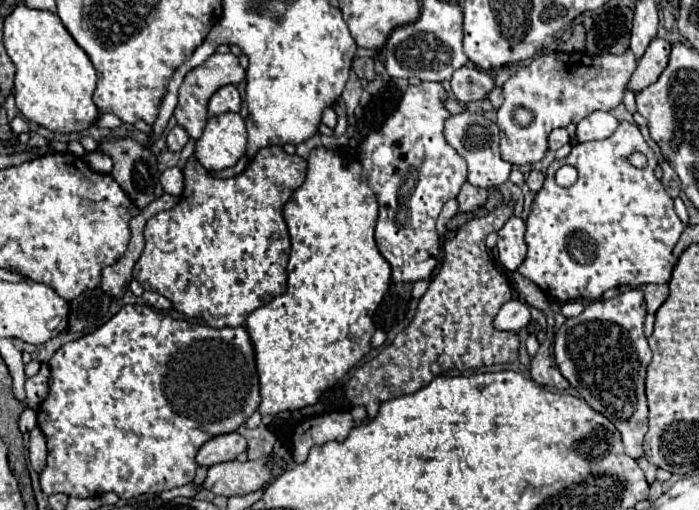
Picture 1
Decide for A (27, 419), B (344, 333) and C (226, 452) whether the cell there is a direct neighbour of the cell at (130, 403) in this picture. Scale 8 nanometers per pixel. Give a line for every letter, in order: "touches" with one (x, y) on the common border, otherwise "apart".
A: touches (36, 418)
B: touches (255, 364)
C: touches (207, 441)

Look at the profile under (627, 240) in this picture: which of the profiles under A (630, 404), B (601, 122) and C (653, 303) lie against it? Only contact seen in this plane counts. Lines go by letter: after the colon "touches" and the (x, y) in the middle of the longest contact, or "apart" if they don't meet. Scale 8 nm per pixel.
A: touches (593, 300)
B: touches (599, 139)
C: touches (654, 283)

